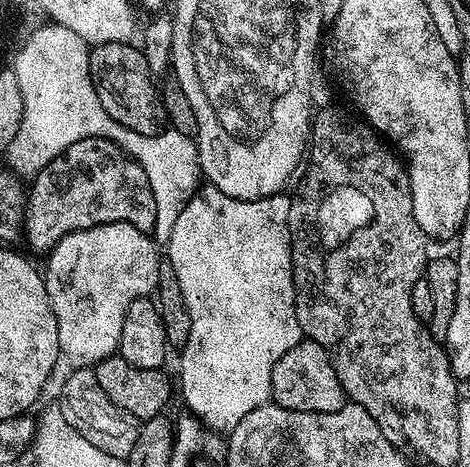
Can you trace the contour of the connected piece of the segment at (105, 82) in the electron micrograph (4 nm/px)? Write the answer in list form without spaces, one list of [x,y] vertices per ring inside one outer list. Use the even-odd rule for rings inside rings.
[[[105,42],[90,51],[90,79],[104,104],[104,112],[124,128],[157,138],[167,125],[162,95],[151,74],[146,58],[137,45],[130,42]]]

